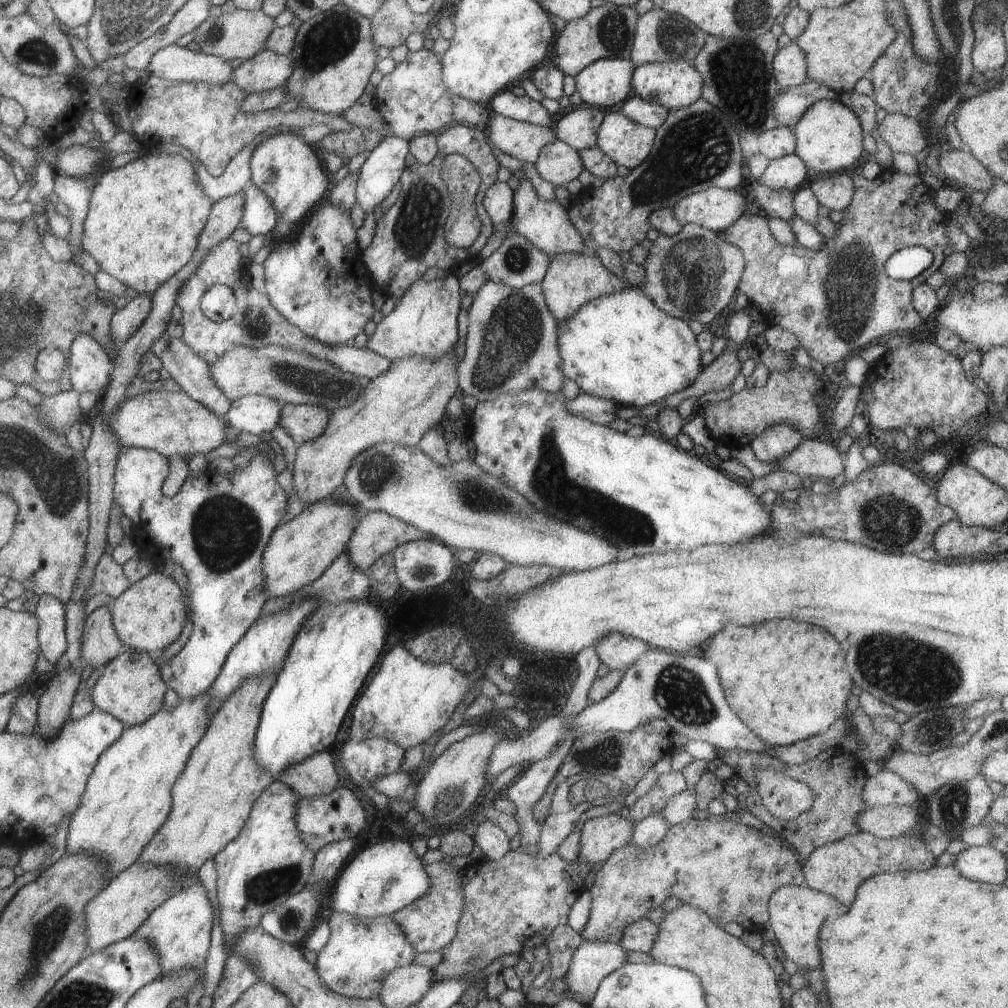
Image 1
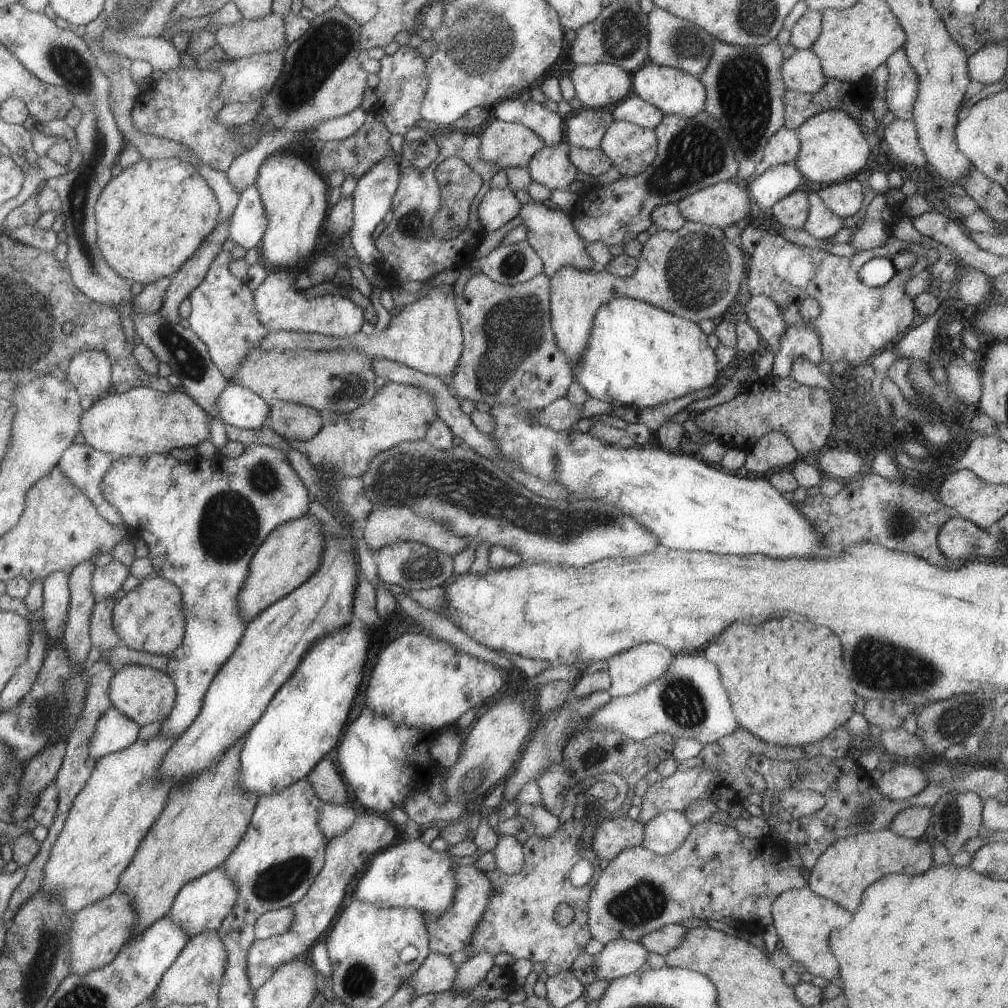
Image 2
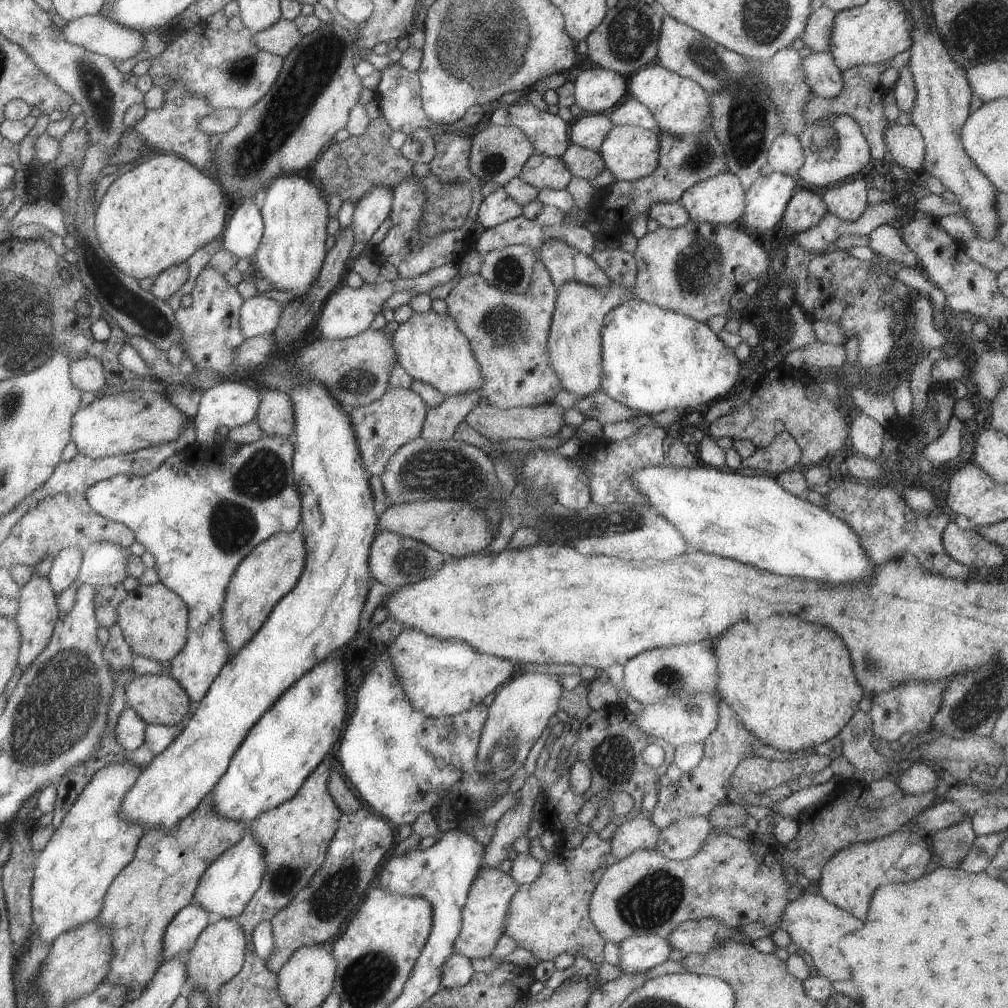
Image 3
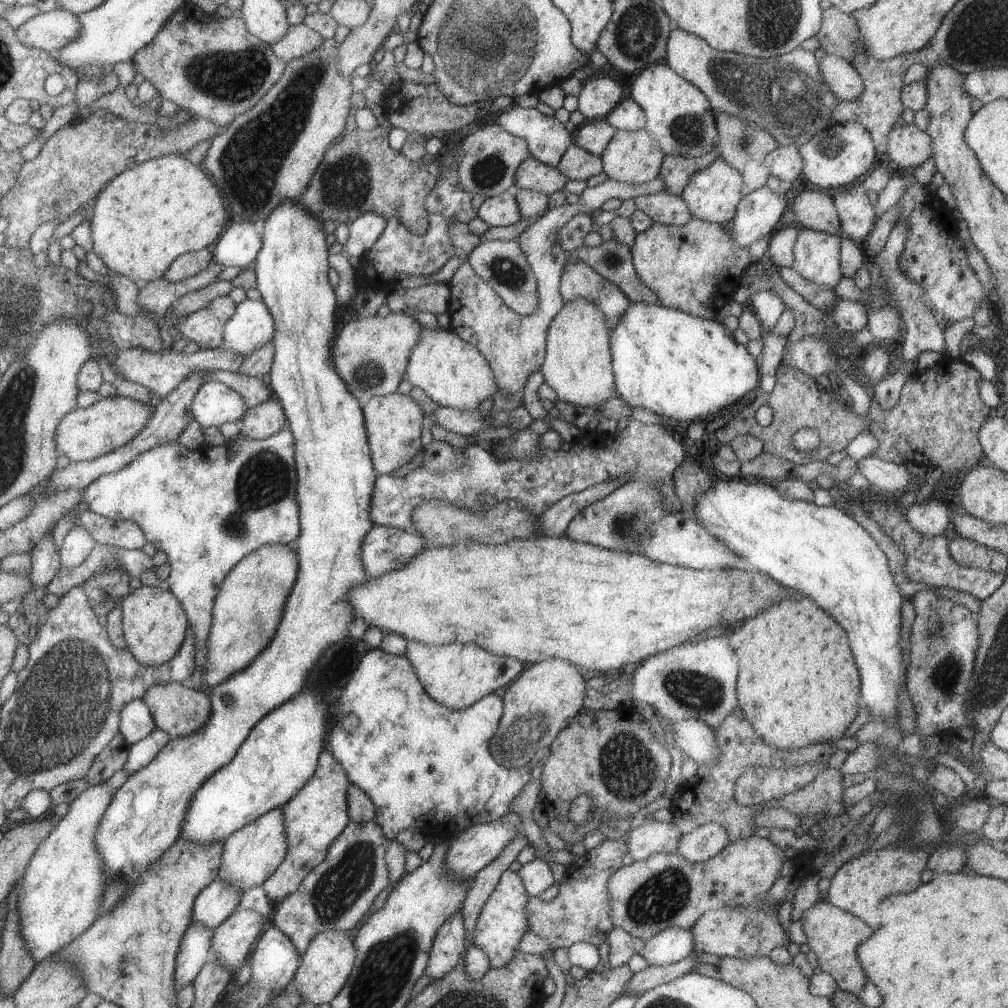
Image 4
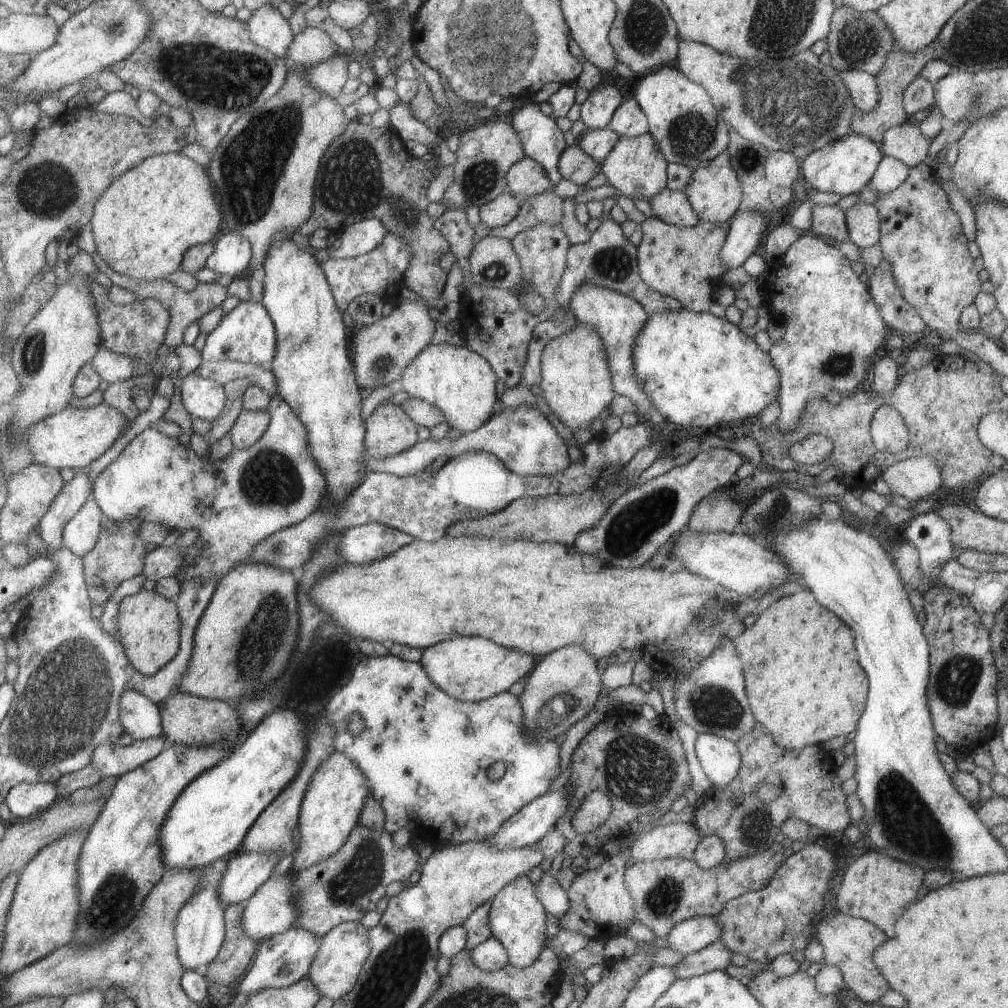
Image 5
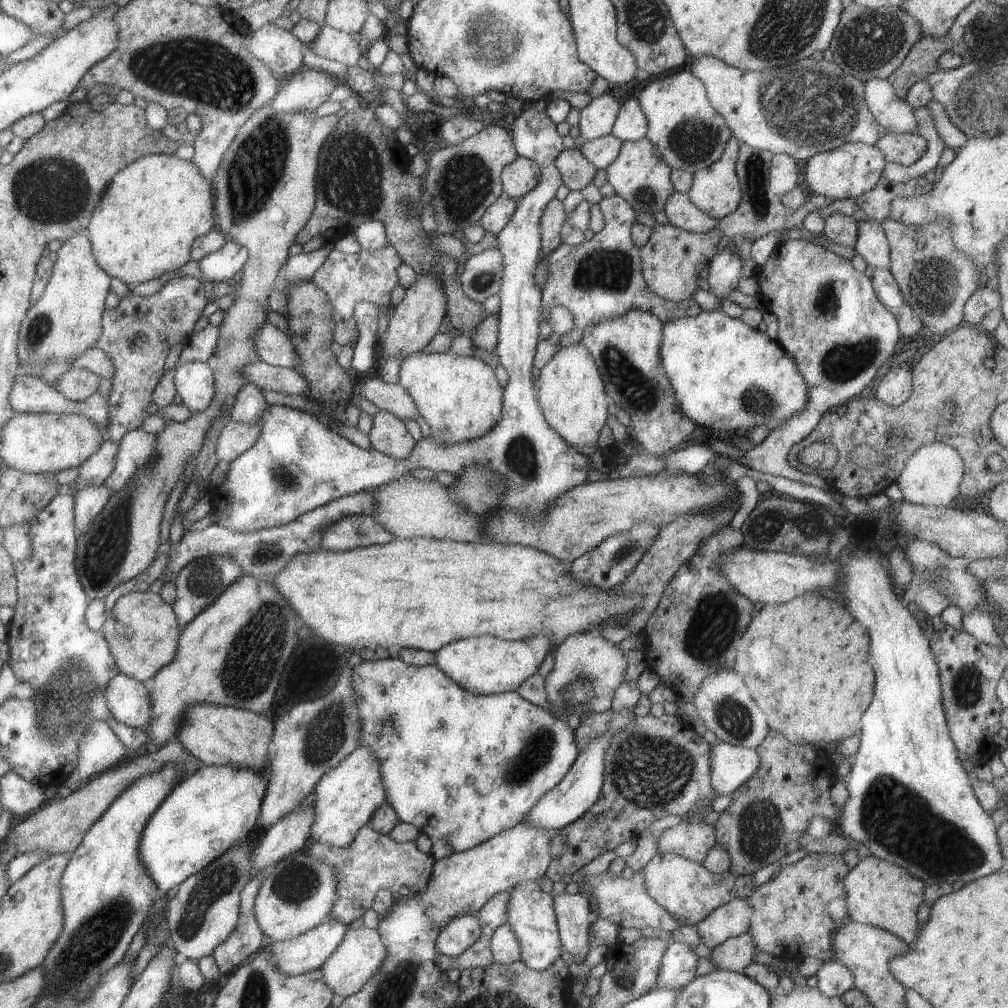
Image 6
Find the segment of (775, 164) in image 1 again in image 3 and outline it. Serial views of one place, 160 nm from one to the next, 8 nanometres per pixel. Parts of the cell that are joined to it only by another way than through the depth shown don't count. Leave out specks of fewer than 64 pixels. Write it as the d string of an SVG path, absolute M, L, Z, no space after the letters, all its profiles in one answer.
M772 171L769 175L759 175L751 186L745 191L746 205L738 224L741 228L755 228L757 230L765 230L775 226L782 217L784 206L789 202L791 195L796 191L795 177Z

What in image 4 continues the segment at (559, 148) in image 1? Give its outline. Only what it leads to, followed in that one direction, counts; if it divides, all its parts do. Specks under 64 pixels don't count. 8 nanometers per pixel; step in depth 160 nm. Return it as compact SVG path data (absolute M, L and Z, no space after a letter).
M528 155L515 170L513 189L538 191L553 194L562 191L567 179L559 173L557 166L538 162Z

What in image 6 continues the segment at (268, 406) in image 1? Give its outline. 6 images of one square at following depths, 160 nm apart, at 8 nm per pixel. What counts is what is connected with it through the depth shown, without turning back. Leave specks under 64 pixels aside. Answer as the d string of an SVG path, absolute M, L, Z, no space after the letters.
M183 362L173 374L176 394L192 412L201 412L209 406L215 386L213 372L206 362Z

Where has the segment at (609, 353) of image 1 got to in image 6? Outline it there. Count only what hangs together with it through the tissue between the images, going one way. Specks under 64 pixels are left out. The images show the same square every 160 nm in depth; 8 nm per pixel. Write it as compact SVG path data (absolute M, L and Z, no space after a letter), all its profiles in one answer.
M720 309L712 312L702 311L693 317L675 318L671 322L663 323L661 333L661 346L659 346L661 366L663 366L663 370L667 374L667 380L671 384L675 402L679 404L679 410L696 426L705 427L709 430L719 430L719 432L732 433L734 431L736 435L746 434L755 426L767 426L771 431L775 430L775 426L783 424L787 418L791 418L791 414L797 414L797 412L801 412L805 408L805 404L807 404L807 386L805 386L805 382L803 382L803 378L801 378L801 374L797 370L796 362L793 362L793 358L783 350L779 342L768 338L765 332L760 333L759 330L750 328L740 318L730 318Z

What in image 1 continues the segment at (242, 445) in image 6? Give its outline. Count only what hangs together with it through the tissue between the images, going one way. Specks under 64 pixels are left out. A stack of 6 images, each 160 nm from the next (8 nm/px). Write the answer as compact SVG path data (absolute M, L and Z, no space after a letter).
M282 403L279 425L299 447L305 442L317 439L329 423L329 411L322 406Z

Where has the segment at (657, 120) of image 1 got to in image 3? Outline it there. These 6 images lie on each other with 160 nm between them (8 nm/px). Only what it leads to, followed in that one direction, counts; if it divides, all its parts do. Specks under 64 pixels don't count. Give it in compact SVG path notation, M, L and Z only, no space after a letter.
M628 95L607 115L613 125L633 125L652 131L656 130L656 120L651 111L637 99Z

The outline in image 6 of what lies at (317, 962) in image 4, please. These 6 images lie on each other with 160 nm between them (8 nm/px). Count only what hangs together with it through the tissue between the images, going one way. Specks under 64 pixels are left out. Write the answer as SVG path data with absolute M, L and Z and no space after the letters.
M349 928L345 930L343 940L339 942L333 954L321 964L323 982L333 990L333 993L341 998L347 998L361 990L361 986L375 974L375 970L381 966L387 950L381 942L379 932L369 928Z

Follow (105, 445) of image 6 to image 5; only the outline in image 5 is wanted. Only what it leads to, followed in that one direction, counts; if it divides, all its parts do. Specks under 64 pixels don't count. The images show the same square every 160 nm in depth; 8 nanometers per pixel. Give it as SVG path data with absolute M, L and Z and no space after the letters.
M88 467L75 470L68 482L63 482L61 491L53 498L45 515L39 520L37 534L47 550L59 550L65 524L75 516L79 508L91 498L93 480L87 476Z

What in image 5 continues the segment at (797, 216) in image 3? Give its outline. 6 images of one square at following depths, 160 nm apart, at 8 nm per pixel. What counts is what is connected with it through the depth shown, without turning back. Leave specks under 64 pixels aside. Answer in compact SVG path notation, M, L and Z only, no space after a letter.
M813 205L809 232L823 239L843 242L848 239L844 212L837 205Z

